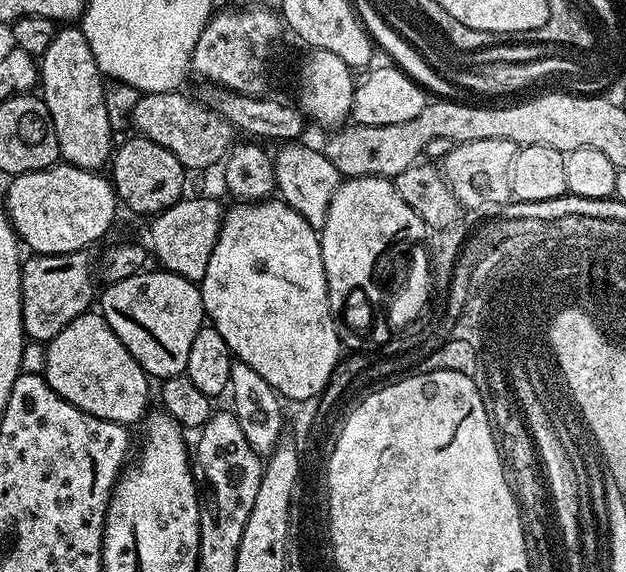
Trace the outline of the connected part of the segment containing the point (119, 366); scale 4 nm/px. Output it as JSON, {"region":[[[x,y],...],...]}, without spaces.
{"region":[[[99,311],[78,315],[74,323],[66,323],[44,350],[42,374],[48,386],[66,403],[119,425],[135,426],[149,412],[150,378],[143,367],[126,351],[122,339],[114,335],[110,323]]]}

